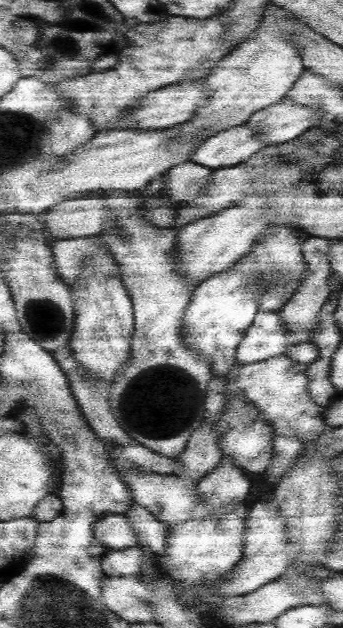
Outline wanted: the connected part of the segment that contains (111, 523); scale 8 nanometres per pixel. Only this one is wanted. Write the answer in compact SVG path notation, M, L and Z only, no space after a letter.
M107 513L94 523L95 542L103 544L108 550L137 546L133 525L123 514Z

